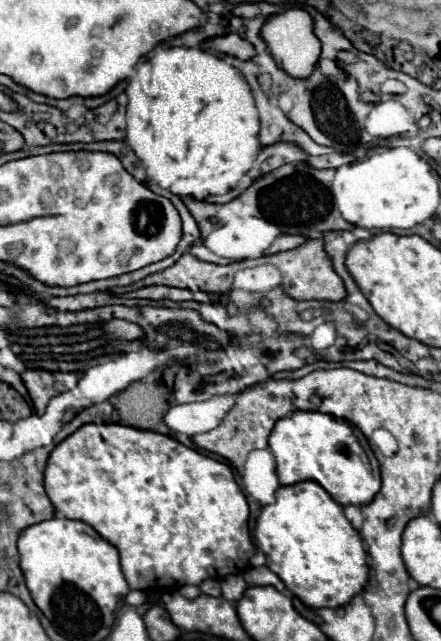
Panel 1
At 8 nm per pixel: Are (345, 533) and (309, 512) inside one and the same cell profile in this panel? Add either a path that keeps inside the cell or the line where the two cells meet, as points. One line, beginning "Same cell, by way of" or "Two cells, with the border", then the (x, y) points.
Same cell, by way of (318, 534)

